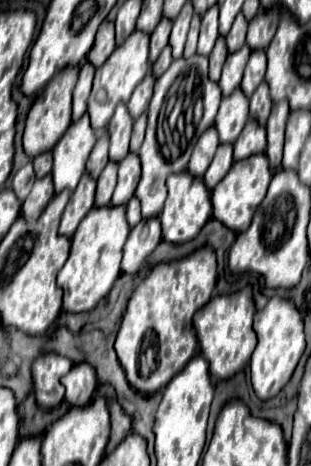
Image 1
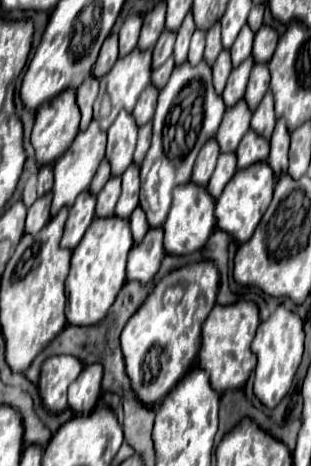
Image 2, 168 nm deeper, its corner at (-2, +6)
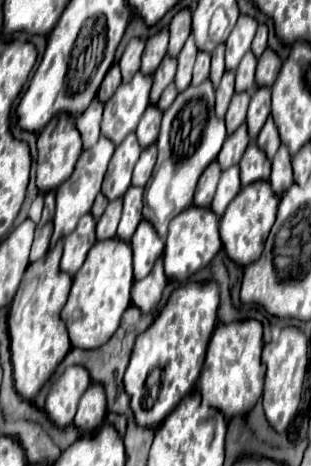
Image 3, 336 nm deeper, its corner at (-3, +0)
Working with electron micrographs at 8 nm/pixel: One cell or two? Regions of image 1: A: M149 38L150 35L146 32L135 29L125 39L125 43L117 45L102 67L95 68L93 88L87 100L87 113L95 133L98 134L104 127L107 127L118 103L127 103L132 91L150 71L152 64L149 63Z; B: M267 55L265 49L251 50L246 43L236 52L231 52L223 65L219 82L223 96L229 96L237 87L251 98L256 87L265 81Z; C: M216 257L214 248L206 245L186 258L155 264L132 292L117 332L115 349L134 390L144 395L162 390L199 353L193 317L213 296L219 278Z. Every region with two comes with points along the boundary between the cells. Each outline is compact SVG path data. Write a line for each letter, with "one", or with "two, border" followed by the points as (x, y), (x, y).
A: one
B: two, border (252, 50), (245, 63), (239, 86)
C: one

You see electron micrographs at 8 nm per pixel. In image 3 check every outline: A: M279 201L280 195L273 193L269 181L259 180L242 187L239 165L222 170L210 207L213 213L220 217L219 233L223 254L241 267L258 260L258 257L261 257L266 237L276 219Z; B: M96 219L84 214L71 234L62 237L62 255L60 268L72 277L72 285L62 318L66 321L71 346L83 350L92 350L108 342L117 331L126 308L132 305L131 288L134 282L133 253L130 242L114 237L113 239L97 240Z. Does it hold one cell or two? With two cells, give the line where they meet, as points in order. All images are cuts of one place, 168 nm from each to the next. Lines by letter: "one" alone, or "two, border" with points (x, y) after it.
A: two, border (241, 186), (226, 205), (224, 212), (219, 216)
B: two, border (96, 239), (88, 249), (84, 261), (73, 277)

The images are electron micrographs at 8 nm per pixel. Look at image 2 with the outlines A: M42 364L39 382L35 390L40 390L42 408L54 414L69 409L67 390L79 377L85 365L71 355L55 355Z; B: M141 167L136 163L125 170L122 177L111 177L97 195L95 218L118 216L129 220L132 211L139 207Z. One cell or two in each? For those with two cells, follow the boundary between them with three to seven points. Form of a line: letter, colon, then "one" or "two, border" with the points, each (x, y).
A: one
B: two, border (121, 177), (120, 193), (114, 206), (115, 215)

